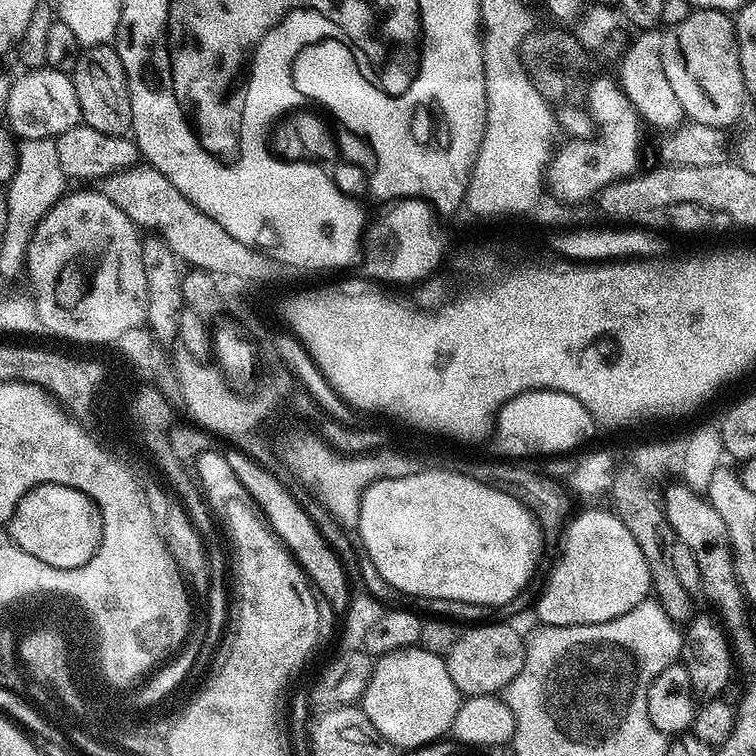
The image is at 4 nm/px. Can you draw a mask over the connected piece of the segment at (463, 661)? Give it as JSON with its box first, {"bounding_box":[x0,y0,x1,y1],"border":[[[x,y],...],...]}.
{"bounding_box":[446,622,525,697],"border":[[[480,622],[475,626],[465,627],[458,642],[454,642],[454,650],[450,650],[446,657],[450,678],[454,678],[454,686],[458,686],[465,697],[503,693],[514,674],[522,670],[525,637],[519,636],[508,624],[492,623]]]}

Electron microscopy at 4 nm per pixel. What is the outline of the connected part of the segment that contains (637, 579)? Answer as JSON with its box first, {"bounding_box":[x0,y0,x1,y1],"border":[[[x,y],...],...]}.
{"bounding_box":[536,511,652,626],"border":[[[615,511],[584,512],[581,516],[573,515],[563,533],[562,551],[556,569],[548,576],[548,585],[536,604],[540,615],[539,623],[550,626],[578,626],[579,624],[601,624],[610,622],[630,610],[634,610],[643,600],[649,599],[652,592],[650,570],[642,550],[638,548],[630,531],[616,516]]]}

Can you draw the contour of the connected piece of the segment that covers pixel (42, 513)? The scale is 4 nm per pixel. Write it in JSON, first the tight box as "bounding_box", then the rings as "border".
{"bounding_box":[10,484,102,569],"border":[[[39,484],[19,499],[10,530],[23,548],[36,555],[38,560],[74,569],[89,562],[97,552],[101,544],[102,522],[98,505],[84,499],[81,493]]]}

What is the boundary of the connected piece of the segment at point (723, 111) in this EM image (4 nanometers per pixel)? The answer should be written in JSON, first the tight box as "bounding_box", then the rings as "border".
{"bounding_box":[662,8,746,130],"border":[[[697,8],[688,15],[686,22],[678,22],[678,26],[668,28],[663,37],[662,70],[666,70],[666,78],[674,89],[674,95],[677,96],[678,102],[682,102],[685,117],[693,124],[728,130],[743,114],[744,100],[746,101],[733,17],[727,12]]]}

